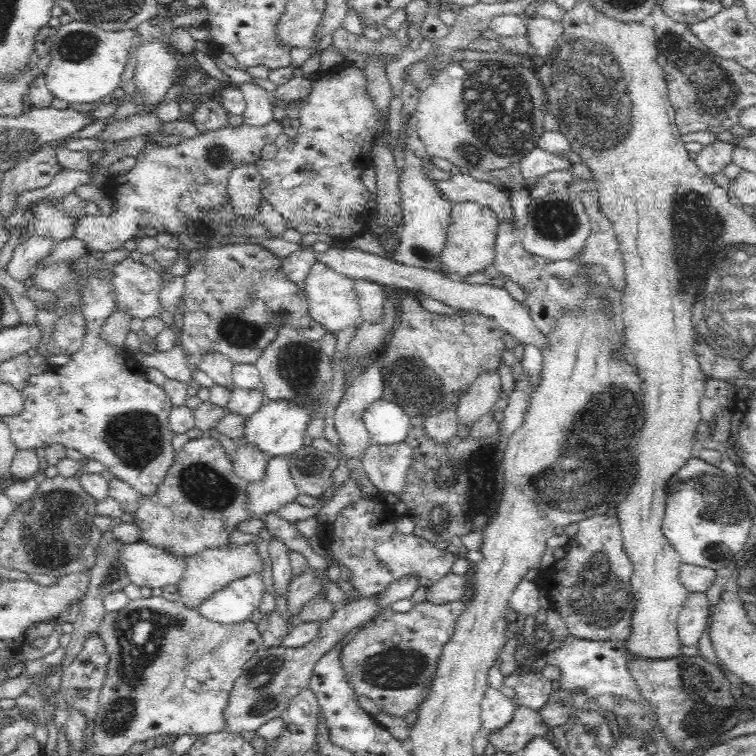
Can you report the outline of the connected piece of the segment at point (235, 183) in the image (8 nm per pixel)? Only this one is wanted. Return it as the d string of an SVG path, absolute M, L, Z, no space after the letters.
M256 164L239 167L231 173L228 182L228 195L232 197L232 208L235 216L252 218L257 216L262 199L262 177L257 172Z

